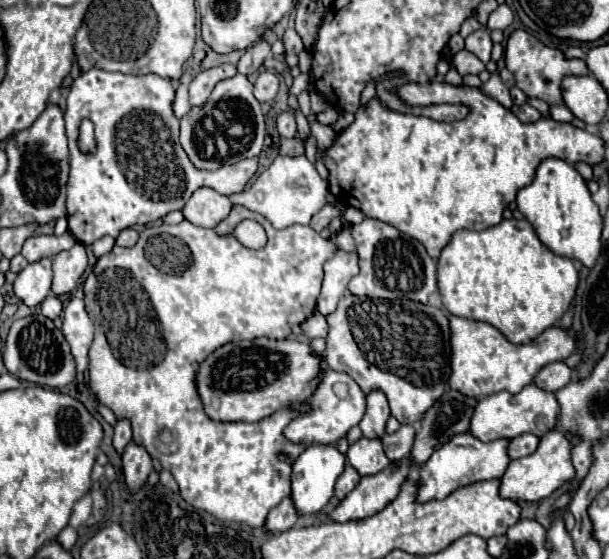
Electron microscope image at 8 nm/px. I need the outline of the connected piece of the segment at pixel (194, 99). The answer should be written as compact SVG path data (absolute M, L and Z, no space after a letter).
M220 65L220 67L214 67L214 69L202 71L190 83L190 105L194 105L194 107L204 105L208 95L216 87L216 83L220 83L220 79L230 79L232 75L236 75L236 65Z

